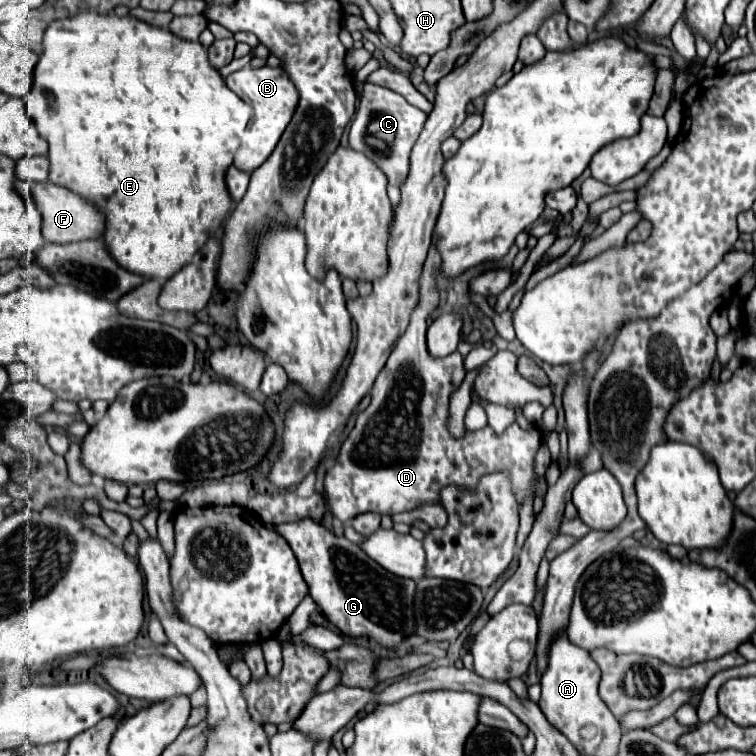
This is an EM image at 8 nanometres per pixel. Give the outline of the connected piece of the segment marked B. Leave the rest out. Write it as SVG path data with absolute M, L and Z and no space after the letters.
M245 66L245 68L229 74L225 78L225 82L241 100L249 102L253 106L253 112L255 112L251 124L247 126L247 130L241 138L241 146L239 146L235 160L233 160L233 164L239 170L253 172L257 166L261 166L269 158L269 154L277 146L277 140L281 138L283 130L287 128L287 124L295 112L299 94L293 88L291 80L285 76L283 68L271 68L271 66L263 66L263 68Z

